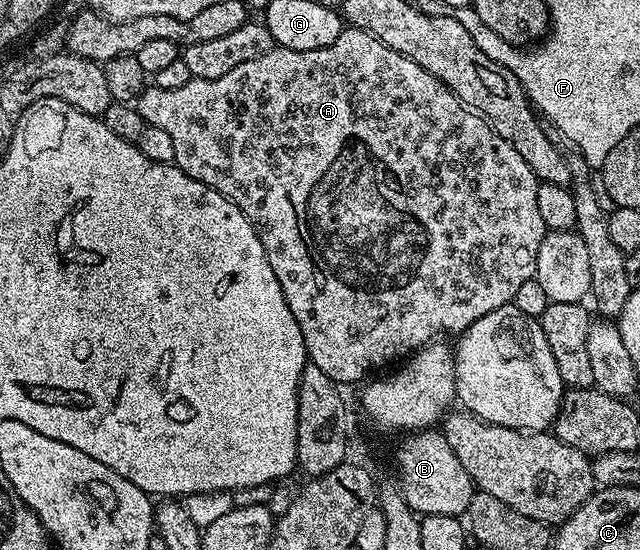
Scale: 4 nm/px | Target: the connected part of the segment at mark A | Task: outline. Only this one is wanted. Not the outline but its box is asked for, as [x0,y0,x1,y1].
[133,28,549,384]

